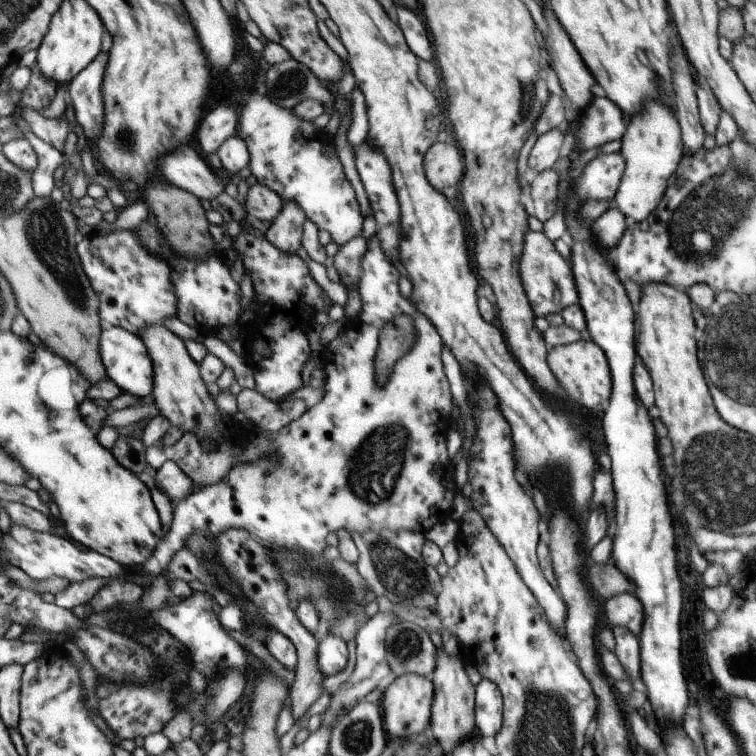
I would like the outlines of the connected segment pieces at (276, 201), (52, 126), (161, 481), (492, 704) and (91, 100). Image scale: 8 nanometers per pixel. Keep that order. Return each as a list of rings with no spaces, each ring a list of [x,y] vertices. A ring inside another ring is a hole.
[[[257,183],[249,187],[245,202],[243,202],[243,210],[250,219],[269,222],[277,218],[281,206],[283,206],[282,201],[273,190]]]
[[[31,108],[19,109],[18,113],[31,126],[29,129],[37,138],[45,140],[47,144],[55,146],[57,150],[61,150],[61,153],[63,153],[65,142],[72,139],[72,136],[68,134],[68,122],[63,116],[57,119],[44,120],[42,116]]]
[[[167,460],[159,469],[153,471],[153,484],[168,500],[178,503],[198,490],[197,486],[177,467]]]
[[[482,679],[475,687],[475,724],[481,737],[495,737],[500,730],[501,708],[501,694],[497,686]]]
[[[101,52],[97,60],[67,86],[73,102],[76,121],[87,139],[97,140],[96,137],[103,130],[105,110],[103,110],[101,92],[106,68],[107,54]]]

